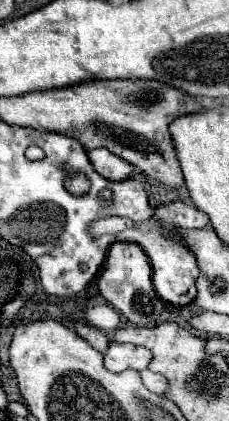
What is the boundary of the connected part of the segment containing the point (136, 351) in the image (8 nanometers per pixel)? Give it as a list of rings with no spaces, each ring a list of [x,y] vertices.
[[[112,343],[104,355],[104,365],[106,369],[110,369],[112,373],[120,373],[126,369],[136,369],[142,371],[148,367],[152,359],[152,353],[144,347],[136,347],[136,345],[128,345],[128,343]]]

